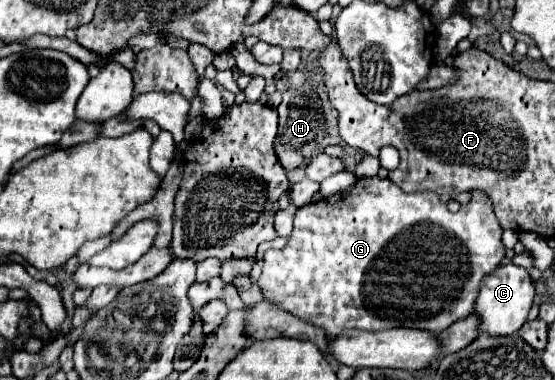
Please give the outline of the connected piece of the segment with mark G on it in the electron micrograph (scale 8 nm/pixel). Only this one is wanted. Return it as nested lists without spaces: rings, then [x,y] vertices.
[[[371,177],[371,179],[359,179],[349,191],[341,191],[337,195],[331,195],[327,199],[321,199],[317,203],[309,203],[301,207],[295,215],[293,223],[293,233],[287,239],[287,245],[283,249],[269,249],[263,255],[263,271],[259,277],[259,285],[263,289],[265,299],[277,303],[279,307],[291,311],[293,315],[325,327],[327,335],[339,335],[341,331],[347,329],[361,329],[361,331],[379,331],[379,329],[389,329],[389,327],[415,327],[415,329],[427,329],[427,331],[443,331],[449,325],[453,325],[459,319],[465,319],[473,313],[473,301],[477,299],[477,287],[489,271],[493,271],[503,259],[505,259],[505,247],[501,241],[503,229],[497,223],[497,217],[493,215],[493,207],[487,199],[485,193],[473,191],[473,201],[469,205],[463,205],[457,213],[451,213],[445,203],[435,193],[423,191],[423,193],[405,193],[401,191],[391,179],[381,179],[381,177]]]

